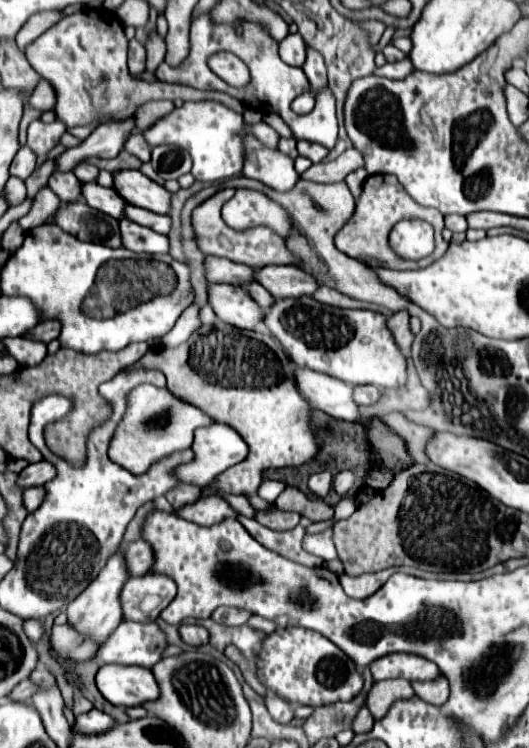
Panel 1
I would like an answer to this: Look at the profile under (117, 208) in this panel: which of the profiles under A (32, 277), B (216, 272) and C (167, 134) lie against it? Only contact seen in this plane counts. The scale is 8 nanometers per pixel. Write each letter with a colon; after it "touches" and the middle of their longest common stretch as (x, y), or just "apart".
A: apart
B: apart
C: apart

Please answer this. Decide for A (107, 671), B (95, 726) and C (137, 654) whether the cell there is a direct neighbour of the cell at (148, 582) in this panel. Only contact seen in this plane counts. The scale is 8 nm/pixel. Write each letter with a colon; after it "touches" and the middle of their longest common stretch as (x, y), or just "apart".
A: apart
B: apart
C: touches (138, 621)

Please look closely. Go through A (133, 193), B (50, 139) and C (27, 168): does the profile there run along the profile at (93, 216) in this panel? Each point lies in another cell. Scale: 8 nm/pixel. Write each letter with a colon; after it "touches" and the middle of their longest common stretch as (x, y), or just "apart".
A: apart
B: apart
C: apart

